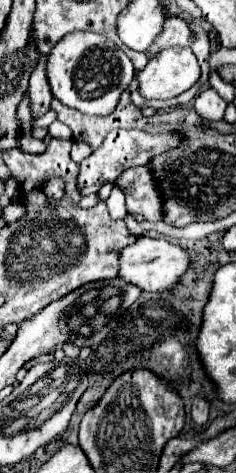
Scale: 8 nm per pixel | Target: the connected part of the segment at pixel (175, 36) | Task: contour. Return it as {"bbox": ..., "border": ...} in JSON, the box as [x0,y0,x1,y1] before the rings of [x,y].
{"bbox":[147,16,197,56],"border":[[[181,16],[169,17],[163,28],[163,34],[159,36],[159,40],[153,44],[153,48],[147,52],[147,56],[155,56],[157,52],[161,52],[163,48],[169,48],[169,46],[185,46],[189,48],[193,42],[197,40],[195,32],[191,30],[189,22]]]}

